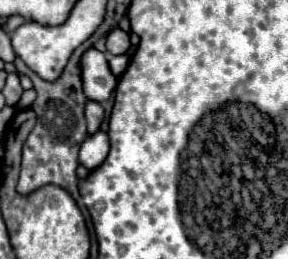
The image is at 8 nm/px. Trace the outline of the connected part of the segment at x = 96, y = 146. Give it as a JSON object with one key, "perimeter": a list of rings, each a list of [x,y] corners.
{"perimeter":[[[100,129],[94,135],[88,135],[86,141],[80,145],[80,157],[78,159],[88,171],[92,171],[106,159],[108,149],[110,149],[108,147],[108,135]]]}

